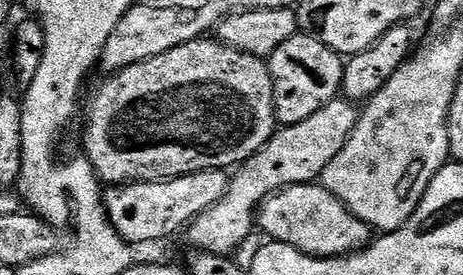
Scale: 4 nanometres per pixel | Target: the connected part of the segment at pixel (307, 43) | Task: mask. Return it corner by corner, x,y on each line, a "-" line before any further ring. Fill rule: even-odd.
307,31
297,32
296,36
286,39
286,43
267,58
266,64
272,76
272,106
281,126
310,119
310,115
337,100
344,83
345,58

